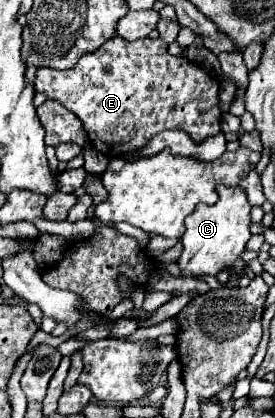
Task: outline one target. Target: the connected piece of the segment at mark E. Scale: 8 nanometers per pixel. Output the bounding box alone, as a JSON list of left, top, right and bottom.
[35,36,223,158]

